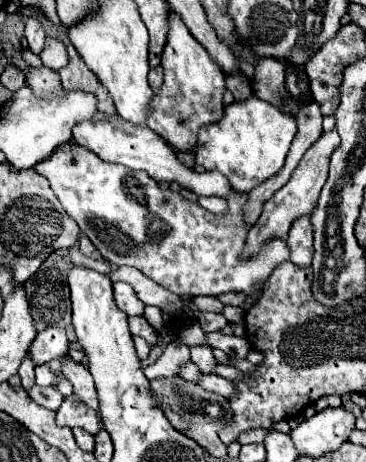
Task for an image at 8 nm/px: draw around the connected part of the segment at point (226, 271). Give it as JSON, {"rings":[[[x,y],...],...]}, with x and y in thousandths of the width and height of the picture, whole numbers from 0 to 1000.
{"rings":[[[178,310],[167,314],[134,344],[96,357],[96,370],[134,387],[150,422],[161,426],[172,452],[210,478],[216,496],[254,522],[281,561],[331,578],[352,574],[396,591],[407,604],[434,613],[467,634],[484,639],[609,639],[609,634],[669,634],[697,639],[719,630],[751,578],[790,565],[790,535],[779,517],[730,517],[713,530],[713,543],[686,556],[658,556],[664,530],[675,522],[680,487],[664,470],[664,448],[675,439],[669,418],[637,418],[620,431],[626,452],[604,465],[582,465],[505,431],[489,413],[440,409],[423,387],[413,387],[396,370],[358,370],[336,357],[292,353],[270,344],[232,318]]]}

